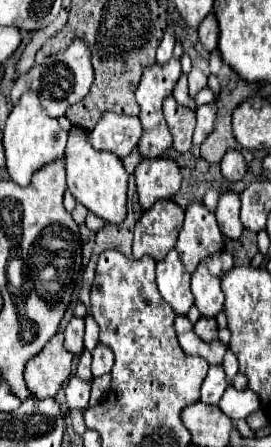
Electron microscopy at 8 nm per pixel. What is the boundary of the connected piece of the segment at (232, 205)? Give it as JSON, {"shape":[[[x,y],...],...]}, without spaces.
{"shape":[[[226,191],[220,195],[216,205],[216,221],[226,239],[238,241],[244,233],[244,225],[240,223],[240,195],[234,191]]]}

